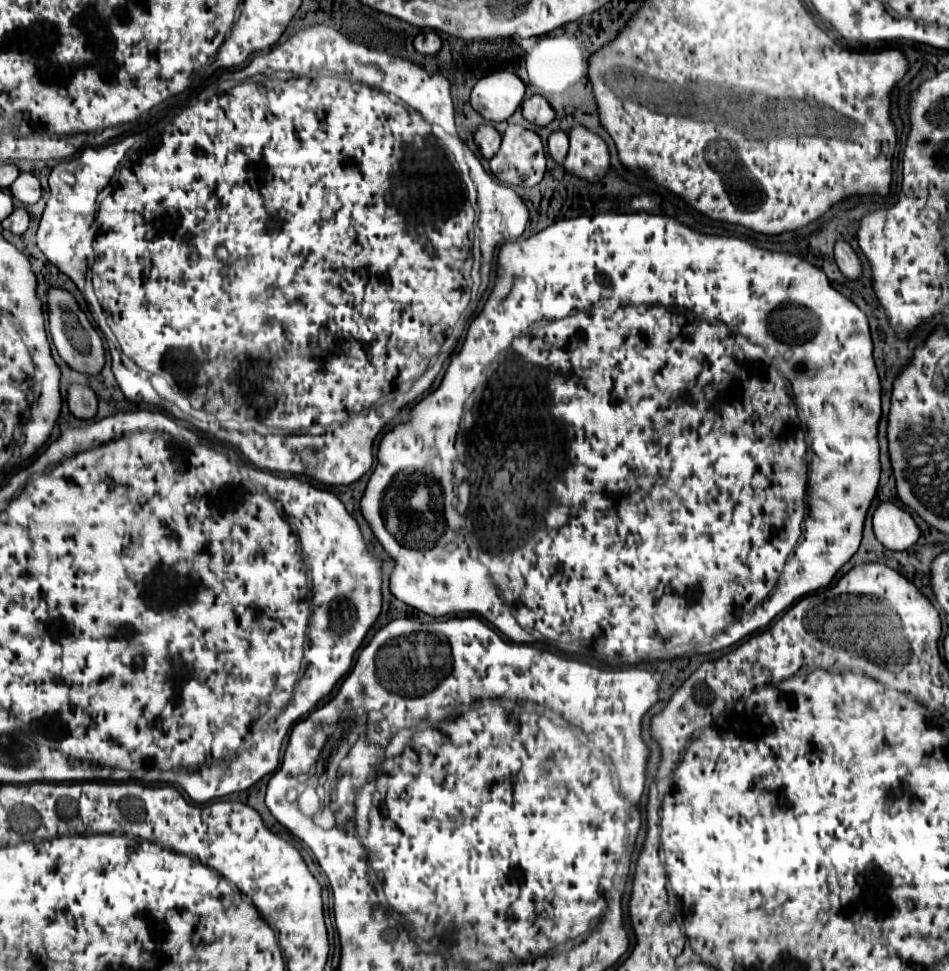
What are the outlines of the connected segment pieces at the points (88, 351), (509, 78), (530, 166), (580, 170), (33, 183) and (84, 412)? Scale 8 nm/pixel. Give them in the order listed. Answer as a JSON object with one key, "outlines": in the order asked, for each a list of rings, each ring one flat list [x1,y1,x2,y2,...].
{"outlines":[[[52,287,48,291,48,295,42,297,42,303,44,303,44,309,48,311,46,329,52,333,52,339,54,339,54,345,56,345,60,357,78,373,98,375,104,367,104,361,106,361,104,345,102,345,100,335,96,333,96,329,86,319,84,311,76,303,76,299,68,291,64,291,60,287]],[[496,71,474,85,470,103,486,121,500,123,520,107,522,99,524,83,520,77,508,71]],[[510,125,502,137,498,155,490,161,494,177,508,187,534,187,546,171,546,157,540,137,518,125]],[[576,125,570,131,570,151,564,161,564,169,592,185,600,183,608,173,610,157,606,143,588,129]],[[30,171,20,173,20,177,12,183,10,191,12,191,12,195,14,195,18,201,22,201,24,205,34,205,34,203,42,197,40,181,38,181,36,175,30,173]],[[70,385,68,405,76,419,94,419,98,413,98,399,92,389,84,385]]]}

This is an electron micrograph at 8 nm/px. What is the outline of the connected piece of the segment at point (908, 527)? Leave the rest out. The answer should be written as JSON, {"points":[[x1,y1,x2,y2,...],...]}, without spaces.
{"points":[[886,501,874,513,874,535,884,545,884,549,906,551,918,541,920,529,916,527,910,513,892,501]]}

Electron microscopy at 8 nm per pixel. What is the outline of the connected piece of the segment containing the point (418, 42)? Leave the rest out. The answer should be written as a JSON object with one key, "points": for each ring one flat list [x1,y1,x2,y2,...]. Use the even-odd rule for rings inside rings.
{"points":[[422,31,414,39,414,47,416,47,418,53,436,55,440,51,440,47,442,47,442,41,440,41,440,37,434,31]]}

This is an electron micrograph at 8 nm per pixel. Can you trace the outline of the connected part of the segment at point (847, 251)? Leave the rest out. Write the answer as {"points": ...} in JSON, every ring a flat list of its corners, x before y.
{"points":[[846,241,836,243,834,257,836,257,836,263,838,263,840,271,848,279,858,279,862,275,862,261,858,259,858,255,852,251,852,247]]}

